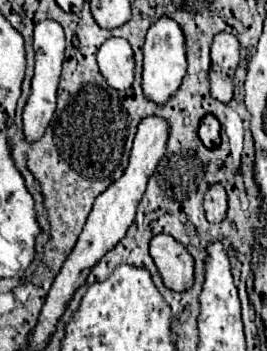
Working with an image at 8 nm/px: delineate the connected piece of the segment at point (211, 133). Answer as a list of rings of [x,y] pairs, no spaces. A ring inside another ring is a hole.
[[[207,114],[203,120],[201,120],[201,126],[199,126],[199,136],[203,140],[203,144],[207,148],[217,148],[221,144],[221,136],[219,136],[219,120],[213,116],[213,114]]]

